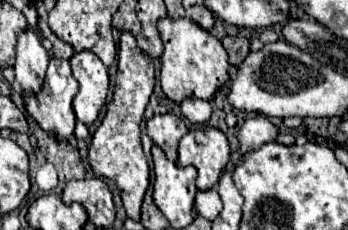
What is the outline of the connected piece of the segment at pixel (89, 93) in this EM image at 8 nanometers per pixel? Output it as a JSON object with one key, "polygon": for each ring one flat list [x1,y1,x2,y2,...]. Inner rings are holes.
{"polygon":[[89,50,73,54,69,62,71,62,75,80,79,82,79,92,73,98,73,108,75,108,77,120,91,126,97,120,99,110,105,104,105,98,109,92,107,68]]}

